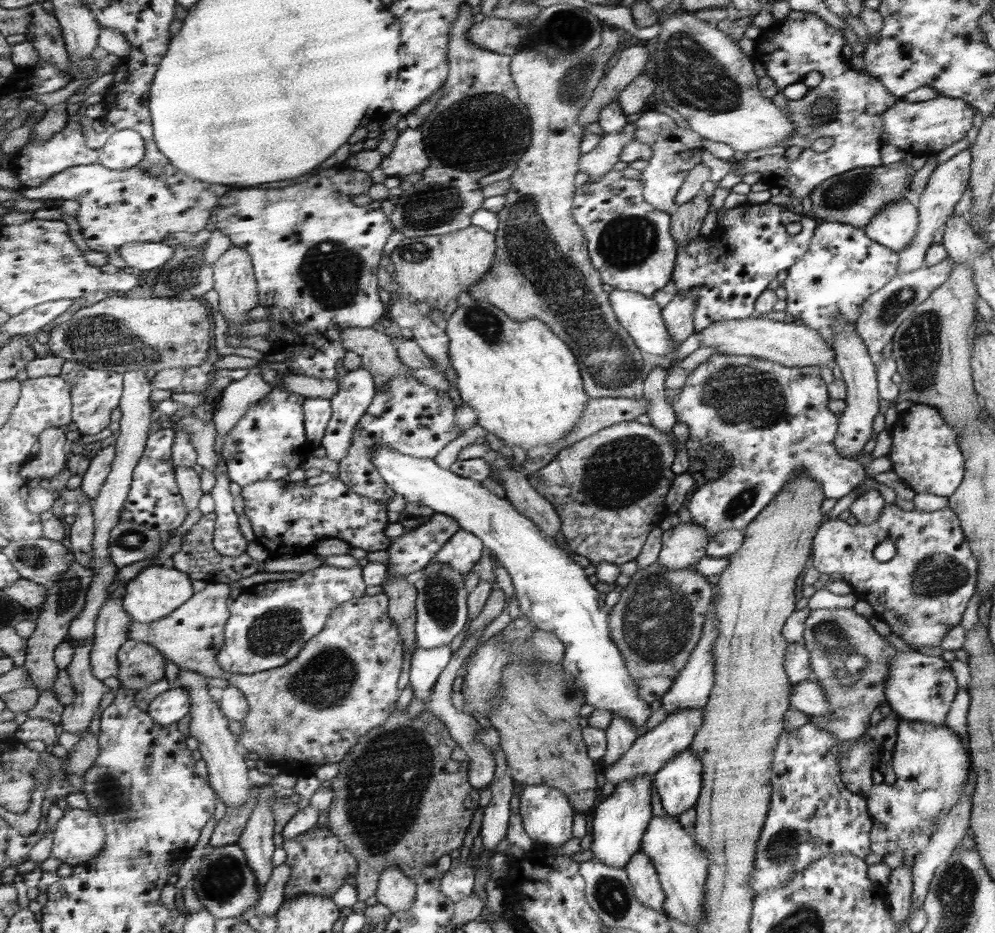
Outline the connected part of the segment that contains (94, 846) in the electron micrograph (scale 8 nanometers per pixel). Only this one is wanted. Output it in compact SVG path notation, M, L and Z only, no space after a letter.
M78 808L64 811L54 826L52 857L71 867L96 858L104 848L106 834L96 813Z

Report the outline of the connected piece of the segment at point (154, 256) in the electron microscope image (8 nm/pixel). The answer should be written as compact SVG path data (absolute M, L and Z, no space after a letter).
M131 243L126 244L126 248L118 249L118 254L124 259L128 268L136 270L154 270L162 268L168 260L173 259L176 248L163 243Z

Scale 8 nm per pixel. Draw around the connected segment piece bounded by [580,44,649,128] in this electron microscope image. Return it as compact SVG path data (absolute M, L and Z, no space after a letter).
M645 44L626 47L618 54L616 64L609 68L610 71L598 83L592 98L581 112L582 128L592 122L598 122L599 110L613 98L617 98L623 88L626 88L634 78L642 74L644 66L648 62L648 55Z

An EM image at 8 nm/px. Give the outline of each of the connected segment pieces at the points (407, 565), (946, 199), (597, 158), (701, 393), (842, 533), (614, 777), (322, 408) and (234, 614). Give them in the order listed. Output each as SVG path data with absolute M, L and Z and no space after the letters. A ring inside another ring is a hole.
M434 513L431 520L422 526L413 529L405 529L399 537L391 539L390 548L384 551L387 565L387 576L408 576L414 572L421 571L435 558L437 552L453 538L454 534L460 530L460 524L454 517L446 516L442 513Z
M965 149L946 160L946 162L939 164L932 172L926 189L920 195L918 206L918 210L920 210L920 227L917 236L914 237L913 243L898 253L900 263L898 264L897 274L914 272L914 270L918 270L918 268L925 265L926 250L930 248L930 244L934 244L934 234L936 235L936 232L940 232L944 228L944 223L952 216L955 206L964 196L966 188L968 188L970 167L971 152L969 149Z
M628 123L626 128L617 133L604 133L600 142L590 151L581 154L580 170L589 177L603 177L614 170L624 147L634 141L635 126Z
M716 352L716 355L712 355L712 357L704 362L704 364L699 364L694 369L694 372L690 373L685 387L675 398L672 408L675 410L675 413L678 414L677 420L685 422L688 424L688 428L690 428L690 436L686 443L686 448L688 449L690 457L700 454L702 450L706 452L711 451L716 447L720 447L729 458L727 470L718 478L714 478L714 481L698 482L695 489L688 496L686 502L686 506L688 506L688 510L692 514L691 520L702 525L705 530L709 530L711 534L718 534L723 530L730 530L731 528L744 531L745 528L765 510L766 506L768 506L778 494L785 490L786 484L790 482L790 479L793 478L794 475L808 475L813 477L813 479L821 485L822 492L826 493L828 498L837 499L842 498L842 496L848 496L850 492L854 492L854 488L858 488L858 486L868 478L866 472L864 472L864 466L862 466L862 463L842 456L836 445L834 445L837 436L836 426L840 426L840 422L836 422L838 414L828 410L828 392L826 392L826 383L821 377L810 374L802 375L799 367L790 368L772 360L762 360L752 356L718 354L718 352Z
M886 503L884 510L872 524L850 525L836 517L827 520L814 539L814 562L823 577L834 572L842 574L853 588L853 594L859 599L870 603L876 619L884 620L895 633L914 650L918 646L940 646L941 640L962 620L962 613L970 598L977 593L978 561L973 555L970 541L957 523L955 512L948 506L924 512L918 509L906 511L894 503ZM890 540L897 548L895 556L886 562L873 557L873 550L880 542Z
M680 710L678 714L667 716L663 721L659 720L659 723L653 730L639 736L635 740L633 747L617 763L605 766L606 780L608 782L614 782L616 786L633 776L650 775L653 778L658 771L662 770L666 764L674 759L674 756L689 750L694 737L704 723L704 713L702 710Z
M305 398L304 400L305 432L310 444L315 448L321 446L321 440L325 436L326 427L333 415L333 407L330 399Z
M359 564L350 569L322 565L301 573L296 579L248 586L229 608L225 643L217 654L221 667L236 674L254 674L284 666L296 658L302 647L324 630L337 607L366 595L368 586L362 582L360 567Z

